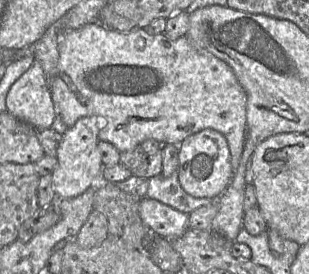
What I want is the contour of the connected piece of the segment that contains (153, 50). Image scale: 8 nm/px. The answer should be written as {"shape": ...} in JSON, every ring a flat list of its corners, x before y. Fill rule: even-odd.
{"shape":[[100,22,86,24,78,29,58,33,59,62,55,74,49,78,49,89,58,115,67,127,73,126,80,118,97,116,104,119,104,127,99,131,98,138,102,142,113,144,119,152,132,151,148,139,154,139,161,144,181,144,187,137,204,129,213,129,222,133,229,146,233,174,242,155,246,136,247,95,237,80,232,68,223,60,217,58,205,49,196,48,183,36,176,40,168,38,164,33,152,35,143,28,131,31,116,31,105,27]]}

